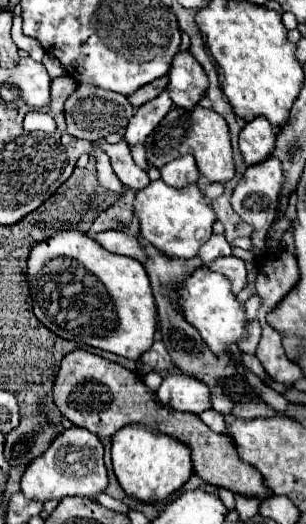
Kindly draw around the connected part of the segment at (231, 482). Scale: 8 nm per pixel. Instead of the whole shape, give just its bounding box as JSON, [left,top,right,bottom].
[53,349,267,497]

